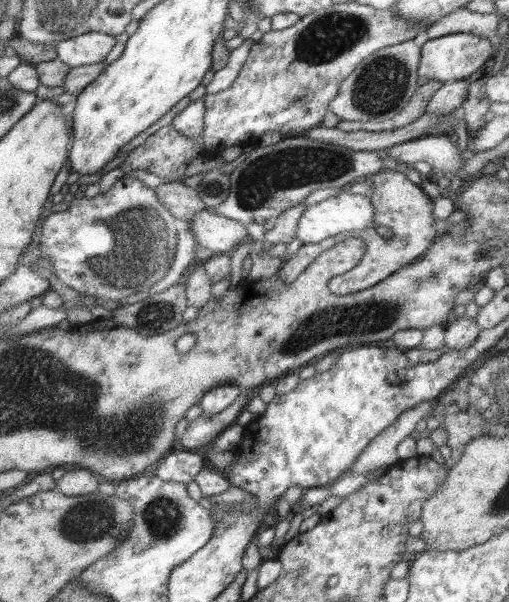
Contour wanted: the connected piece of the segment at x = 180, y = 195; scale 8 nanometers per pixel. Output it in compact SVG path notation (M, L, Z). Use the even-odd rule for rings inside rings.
M180 181L160 183L155 188L160 204L170 211L174 218L190 220L196 211L206 208L194 188L185 186Z

